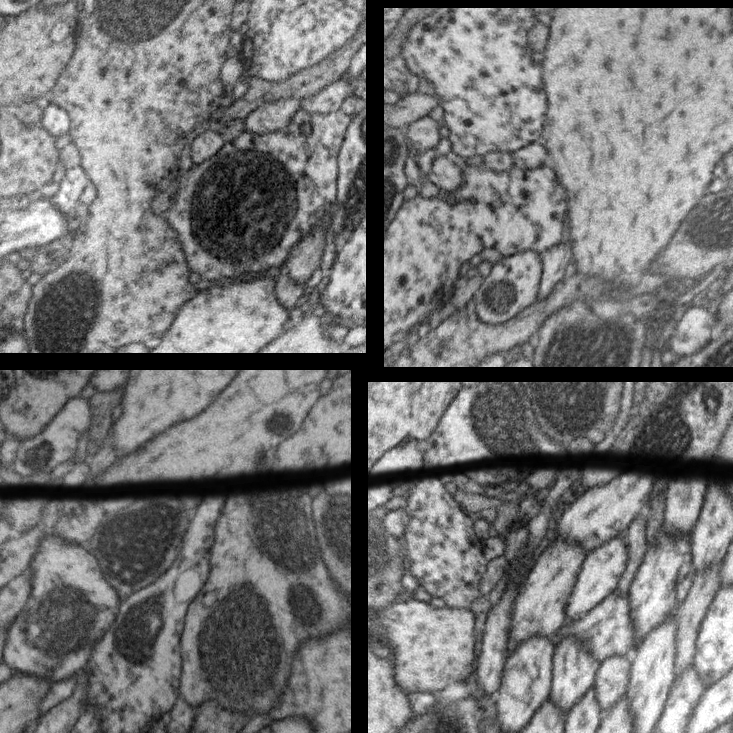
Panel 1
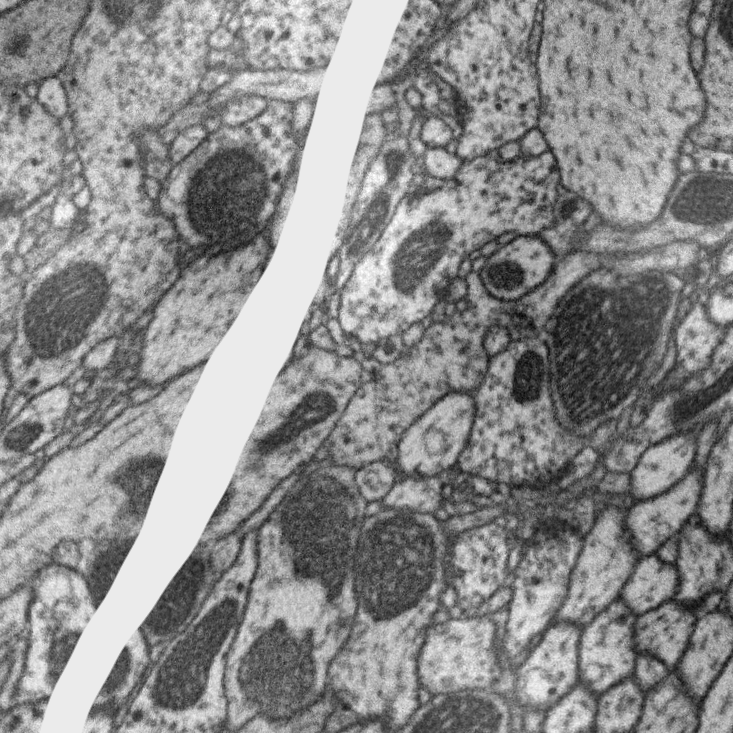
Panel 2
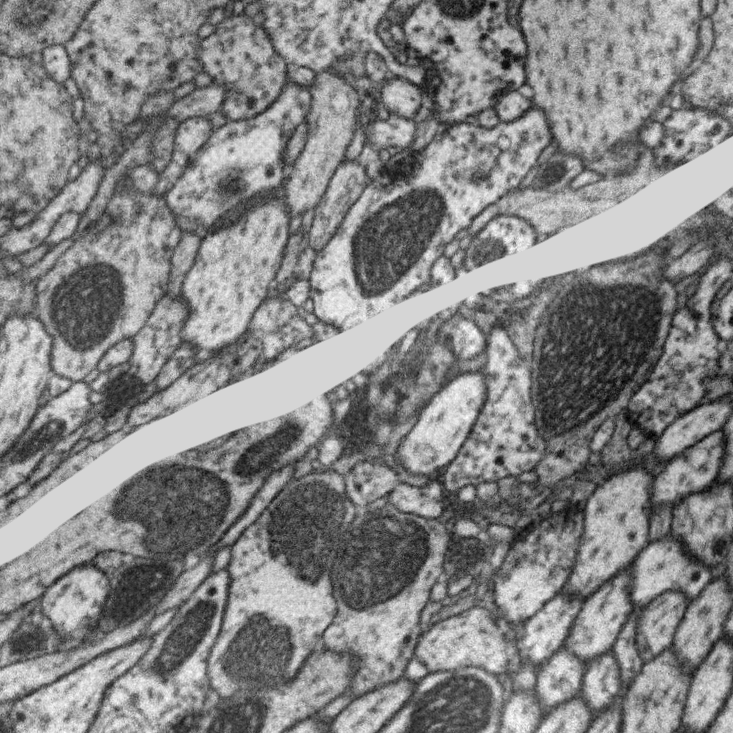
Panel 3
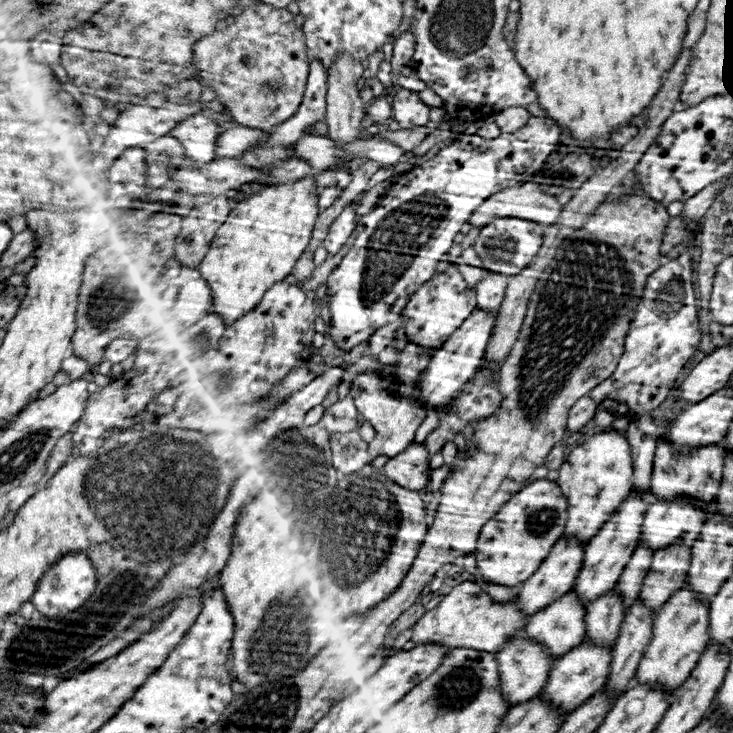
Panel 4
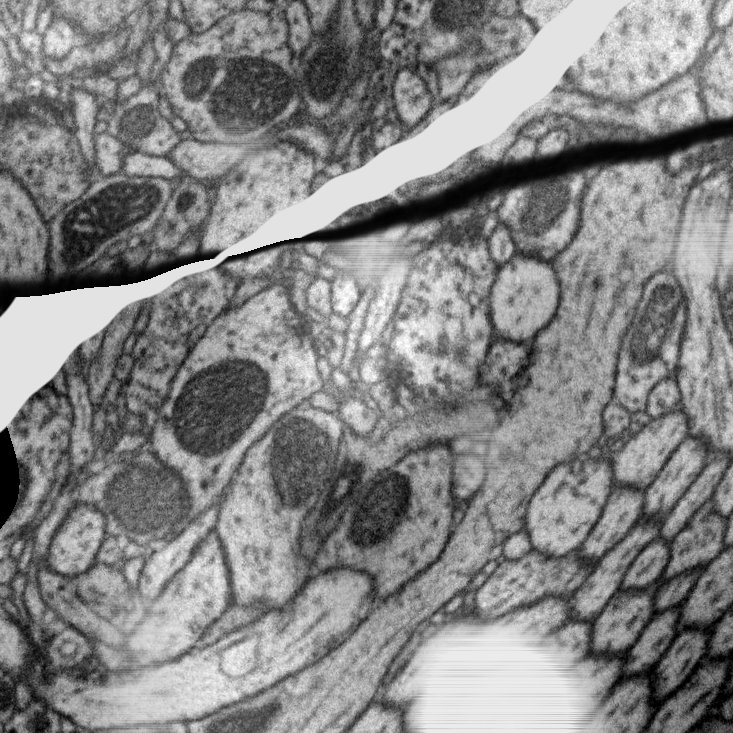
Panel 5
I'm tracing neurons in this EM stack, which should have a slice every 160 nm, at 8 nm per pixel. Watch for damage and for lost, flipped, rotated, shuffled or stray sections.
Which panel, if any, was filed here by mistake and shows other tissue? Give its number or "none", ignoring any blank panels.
none

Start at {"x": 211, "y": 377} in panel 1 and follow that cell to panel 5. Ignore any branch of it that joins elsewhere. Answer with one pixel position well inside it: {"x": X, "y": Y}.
{"x": 265, "y": 197}

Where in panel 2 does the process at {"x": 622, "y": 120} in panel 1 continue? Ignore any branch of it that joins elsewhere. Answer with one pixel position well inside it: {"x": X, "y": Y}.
{"x": 611, "y": 75}

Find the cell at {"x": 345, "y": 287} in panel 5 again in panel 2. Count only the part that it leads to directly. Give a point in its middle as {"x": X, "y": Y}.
{"x": 387, "y": 180}

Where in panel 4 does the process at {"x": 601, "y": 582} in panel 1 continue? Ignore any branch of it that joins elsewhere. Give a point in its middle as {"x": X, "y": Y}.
{"x": 677, "y": 521}

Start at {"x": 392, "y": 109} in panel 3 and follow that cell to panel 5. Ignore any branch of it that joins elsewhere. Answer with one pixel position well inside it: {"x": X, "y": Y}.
{"x": 411, "y": 97}

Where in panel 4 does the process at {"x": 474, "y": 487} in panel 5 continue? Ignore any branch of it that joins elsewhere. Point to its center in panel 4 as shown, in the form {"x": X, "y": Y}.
{"x": 412, "y": 470}

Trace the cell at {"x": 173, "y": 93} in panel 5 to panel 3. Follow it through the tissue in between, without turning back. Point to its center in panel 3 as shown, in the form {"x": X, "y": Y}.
{"x": 240, "y": 56}

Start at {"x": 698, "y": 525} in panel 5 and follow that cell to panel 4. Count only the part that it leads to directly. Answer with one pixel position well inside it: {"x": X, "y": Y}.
{"x": 669, "y": 571}

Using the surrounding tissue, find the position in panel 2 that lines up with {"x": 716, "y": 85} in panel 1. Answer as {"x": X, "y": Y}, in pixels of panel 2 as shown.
{"x": 668, "y": 77}

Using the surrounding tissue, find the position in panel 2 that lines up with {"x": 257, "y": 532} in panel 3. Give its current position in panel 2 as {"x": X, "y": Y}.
{"x": 273, "y": 520}

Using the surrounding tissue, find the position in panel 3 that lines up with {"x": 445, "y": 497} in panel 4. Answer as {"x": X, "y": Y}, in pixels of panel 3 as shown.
{"x": 476, "y": 516}

